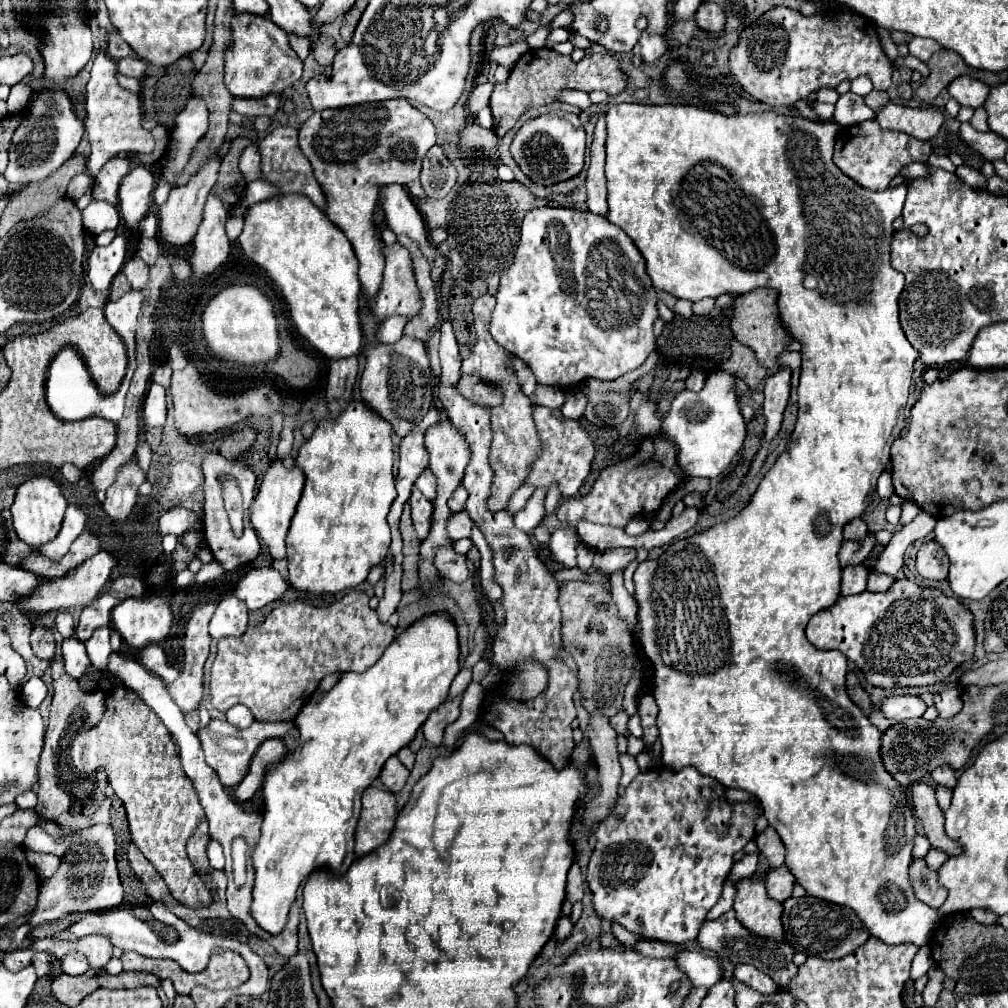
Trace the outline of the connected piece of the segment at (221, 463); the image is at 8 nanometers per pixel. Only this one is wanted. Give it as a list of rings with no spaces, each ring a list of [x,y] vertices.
[[[209,454],[205,460],[203,460],[203,474],[205,474],[205,516],[203,516],[203,522],[205,522],[205,542],[209,546],[209,550],[213,552],[215,560],[225,568],[225,570],[235,570],[237,566],[243,566],[251,560],[257,558],[261,546],[259,546],[259,538],[249,524],[245,524],[245,530],[243,530],[243,536],[235,536],[233,530],[231,530],[231,524],[229,524],[229,518],[227,518],[227,512],[223,508],[223,498],[221,498],[221,484],[219,484],[219,474],[233,474],[239,484],[247,484],[247,488],[255,488],[255,482],[257,482],[257,476],[255,472],[241,464],[241,462],[235,462],[235,460],[225,460],[223,456],[219,454]]]

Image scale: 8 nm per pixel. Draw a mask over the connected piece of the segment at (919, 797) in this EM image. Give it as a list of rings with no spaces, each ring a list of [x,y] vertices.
[[[913,782],[911,790],[913,790],[915,816],[921,820],[925,836],[929,838],[931,846],[945,852],[947,856],[961,856],[963,852],[961,844],[945,834],[945,816],[937,806],[935,788],[927,782]]]

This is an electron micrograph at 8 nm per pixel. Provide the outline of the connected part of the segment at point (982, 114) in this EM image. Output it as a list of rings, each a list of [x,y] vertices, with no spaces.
[[[977,108],[977,110],[975,110],[975,114],[973,114],[973,118],[971,118],[969,122],[973,124],[973,128],[975,128],[975,130],[983,130],[983,132],[987,132],[987,130],[989,130],[985,108]]]

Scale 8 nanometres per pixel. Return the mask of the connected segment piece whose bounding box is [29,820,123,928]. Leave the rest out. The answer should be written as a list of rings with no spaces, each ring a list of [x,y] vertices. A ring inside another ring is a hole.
[[[39,822],[39,826],[49,832],[57,842],[71,838],[77,834],[71,850],[61,858],[59,870],[41,882],[39,888],[39,904],[37,910],[29,916],[31,926],[35,928],[41,922],[59,920],[67,914],[85,914],[85,912],[105,912],[121,906],[123,902],[123,886],[117,872],[115,862],[115,832],[111,826],[101,824],[85,830],[67,830],[57,822]]]

